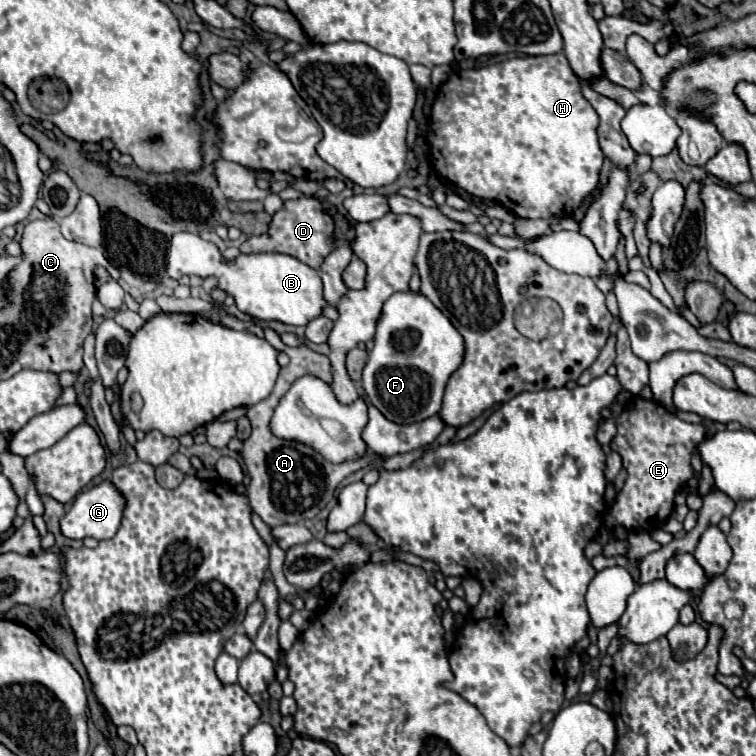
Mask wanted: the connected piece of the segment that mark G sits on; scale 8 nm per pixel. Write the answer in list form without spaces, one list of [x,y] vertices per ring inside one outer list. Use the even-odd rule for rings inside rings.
[[[102,480],[98,486],[86,490],[86,492],[80,492],[76,496],[72,508],[66,512],[66,516],[60,522],[62,534],[72,540],[82,540],[86,536],[96,538],[96,540],[108,540],[120,528],[124,506],[126,506],[124,494],[120,494],[120,490],[116,490],[116,486],[112,486],[110,480]]]

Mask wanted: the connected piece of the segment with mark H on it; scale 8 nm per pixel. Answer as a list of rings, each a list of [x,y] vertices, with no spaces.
[[[562,52],[510,58],[480,70],[454,72],[432,106],[436,170],[468,194],[496,200],[520,218],[572,216],[600,182],[604,154],[598,144],[598,114],[582,96],[580,82]]]

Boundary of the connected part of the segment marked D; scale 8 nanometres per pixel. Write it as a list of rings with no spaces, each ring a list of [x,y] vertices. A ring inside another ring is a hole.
[[[296,198],[296,200],[286,200],[284,208],[274,214],[270,230],[262,236],[252,236],[248,238],[242,246],[240,252],[278,252],[278,254],[288,254],[310,268],[318,270],[322,266],[322,260],[332,252],[334,242],[332,242],[332,232],[334,232],[334,222],[332,218],[324,212],[322,204],[316,198]]]

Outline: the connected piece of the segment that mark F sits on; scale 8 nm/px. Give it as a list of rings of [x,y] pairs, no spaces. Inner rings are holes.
[[[398,292],[384,302],[376,344],[362,370],[362,388],[374,408],[396,424],[422,422],[442,408],[450,374],[462,364],[464,340],[452,322],[422,294]]]

